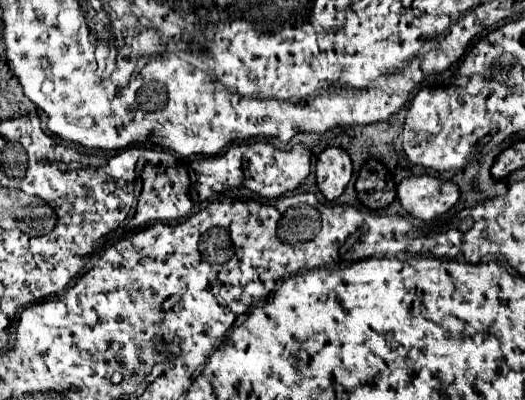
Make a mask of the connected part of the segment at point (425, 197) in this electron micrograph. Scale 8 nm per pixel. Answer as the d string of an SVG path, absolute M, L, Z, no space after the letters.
M421 175L403 179L397 187L397 199L411 217L431 221L447 213L457 203L459 189L451 181Z

